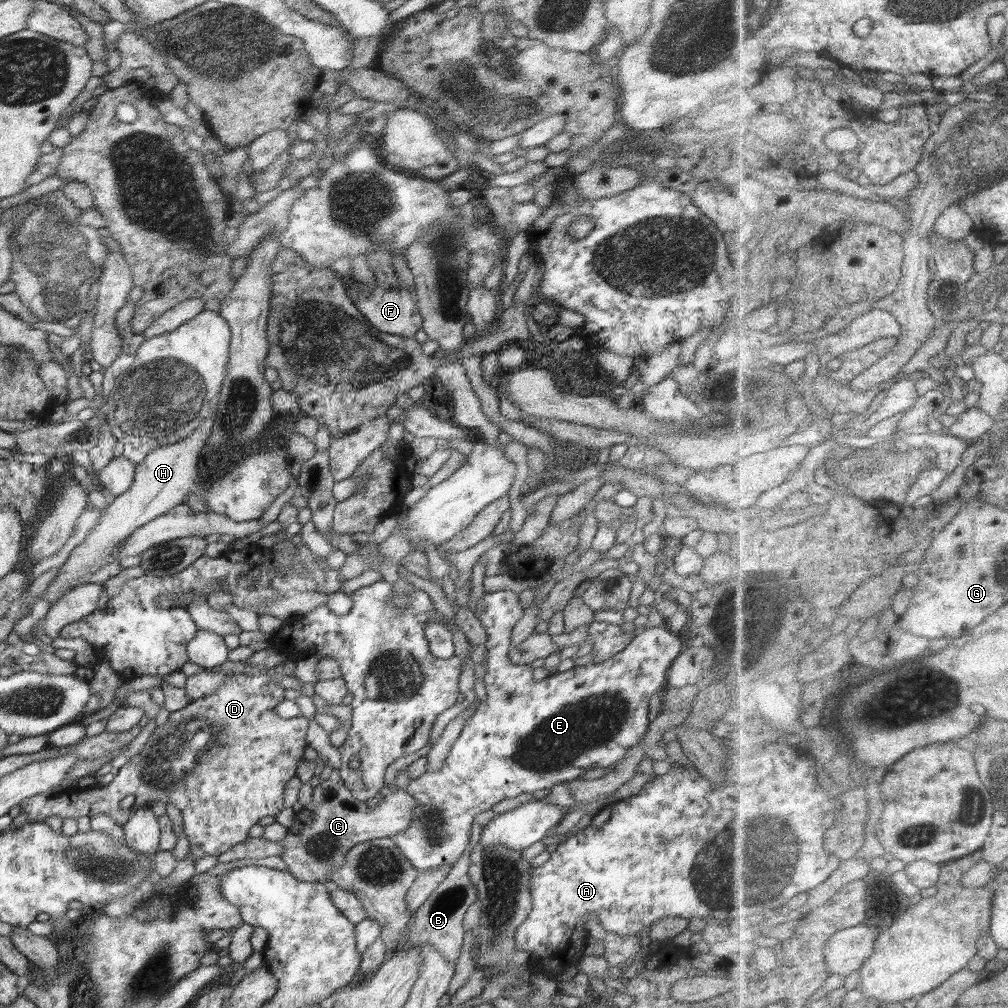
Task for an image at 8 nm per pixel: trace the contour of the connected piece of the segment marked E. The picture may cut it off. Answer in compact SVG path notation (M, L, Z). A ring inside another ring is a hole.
M512 590L484 592L477 601L476 617L486 627L487 663L483 678L488 697L477 712L464 724L461 736L452 745L450 755L436 772L410 779L406 792L418 800L412 809L408 828L391 840L410 860L416 870L426 872L432 868L454 864L470 844L474 818L480 812L490 810L504 798L519 794L533 794L538 790L550 790L556 784L566 784L581 779L588 771L606 769L617 764L630 747L638 744L649 727L649 701L662 686L666 686L666 671L679 655L682 642L678 633L668 627L647 628L632 637L630 644L614 656L587 665L573 667L565 672L548 675L542 681L532 677L531 665L515 665L507 655L512 644L510 635L514 625L522 618L522 605L518 593Z

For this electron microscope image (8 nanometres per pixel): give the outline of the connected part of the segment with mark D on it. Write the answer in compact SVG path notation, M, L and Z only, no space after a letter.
M264 669L259 676L245 673L233 674L212 696L192 701L186 708L176 710L168 716L166 724L157 726L141 752L130 756L130 761L116 771L117 776L109 785L72 789L66 793L46 797L36 795L20 801L21 812L26 812L28 822L44 823L48 816L74 818L106 814L108 818L123 826L128 822L130 813L120 812L120 802L126 796L134 796L132 811L150 808L153 802L174 804L179 808L184 820L184 832L190 841L189 854L194 861L206 856L224 854L233 846L245 842L249 831L261 818L276 816L284 808L283 794L288 780L297 776L297 767L304 761L307 745L308 718L282 719L275 709L285 700L284 688L268 675Z

